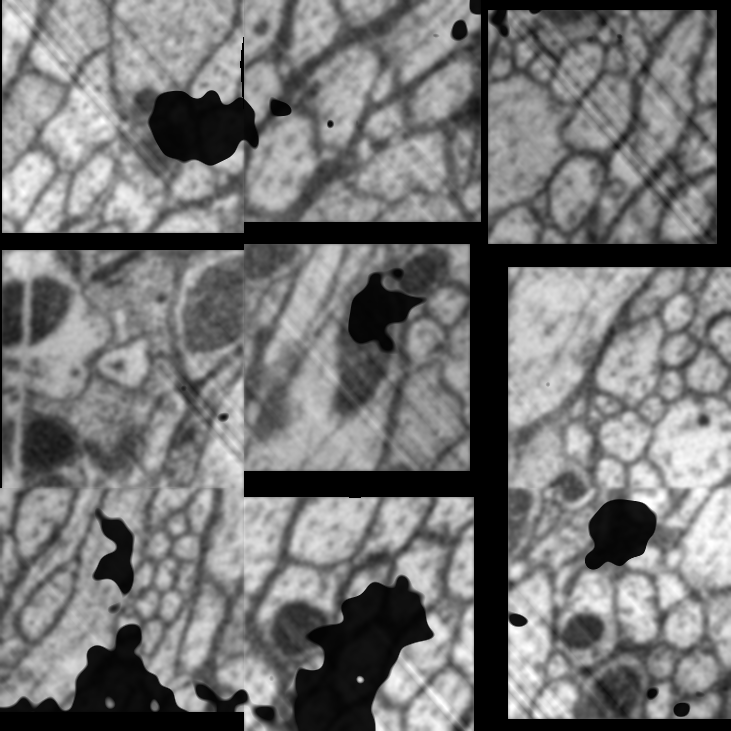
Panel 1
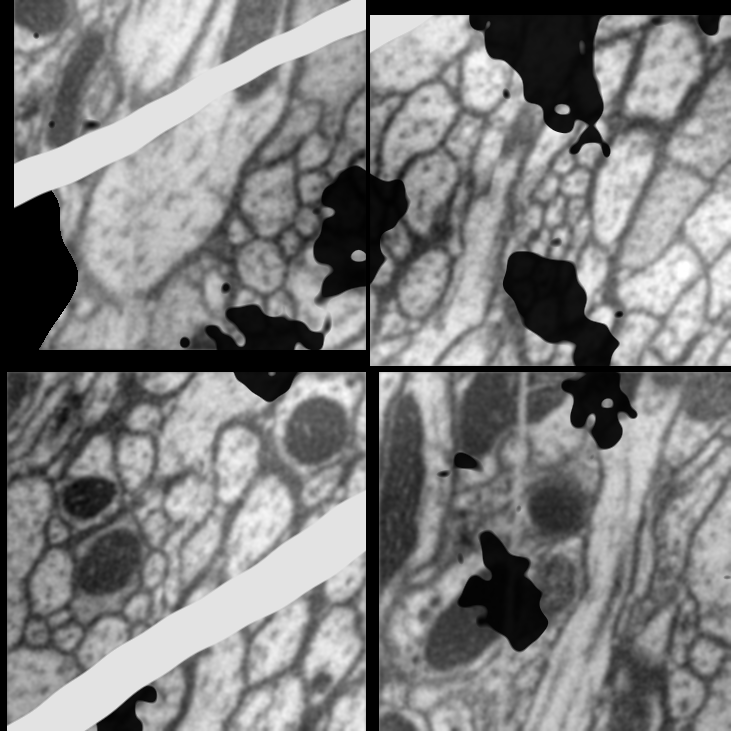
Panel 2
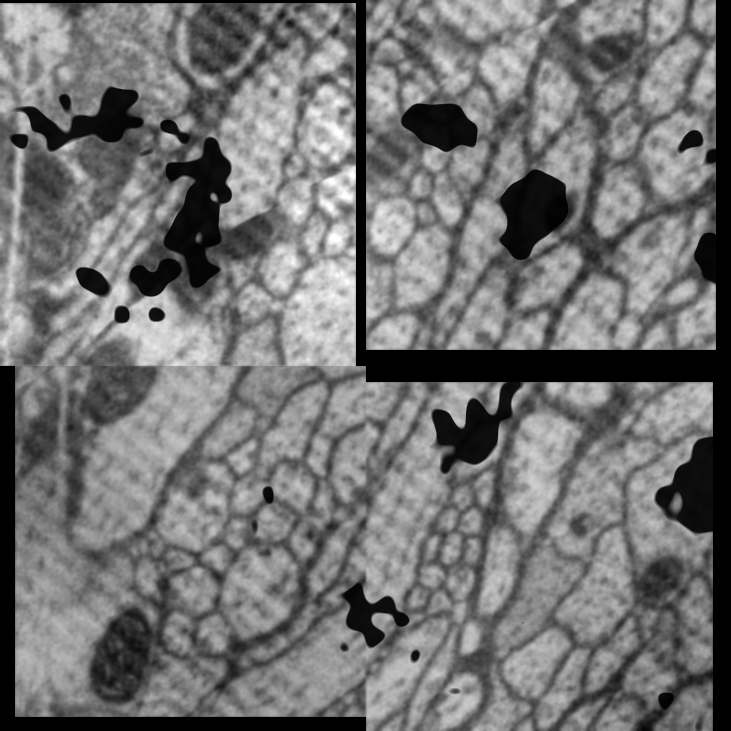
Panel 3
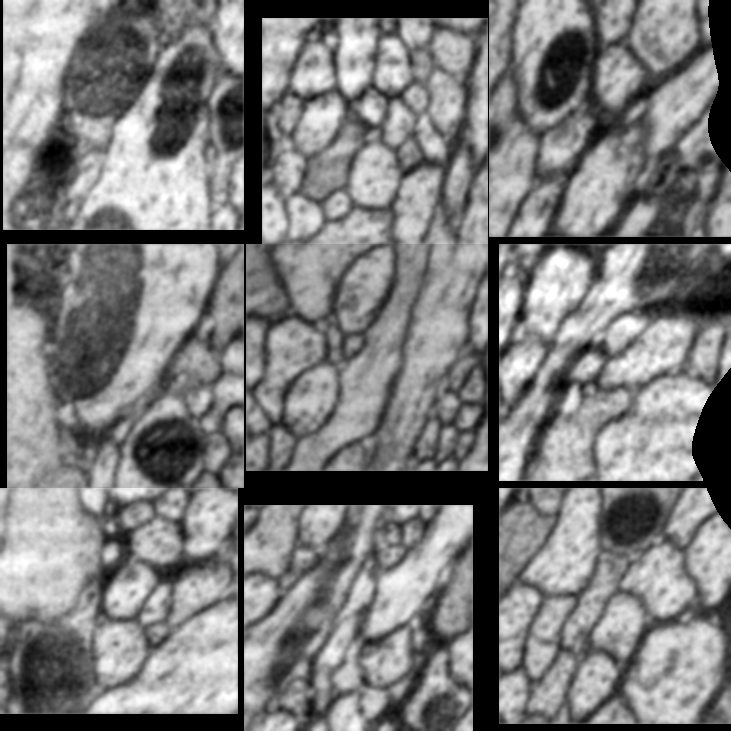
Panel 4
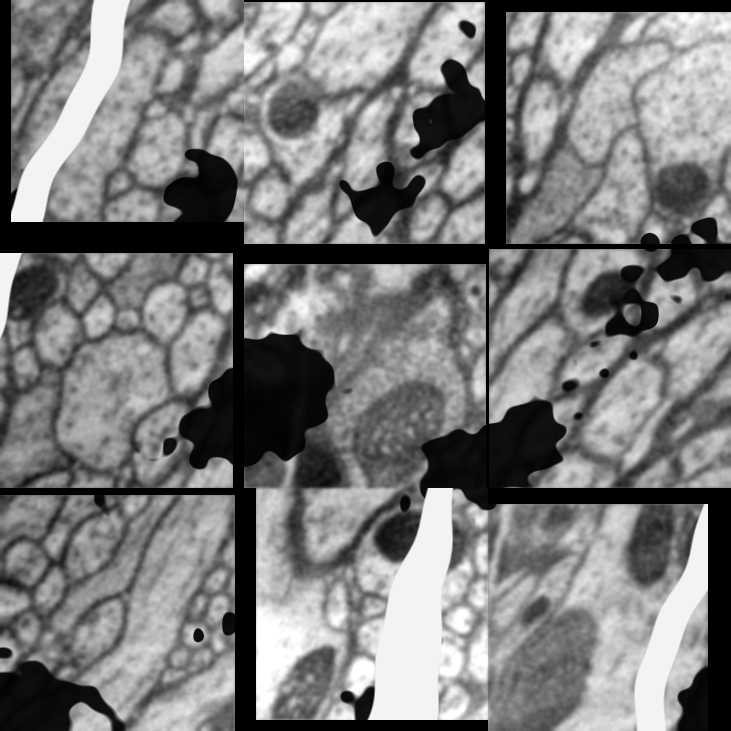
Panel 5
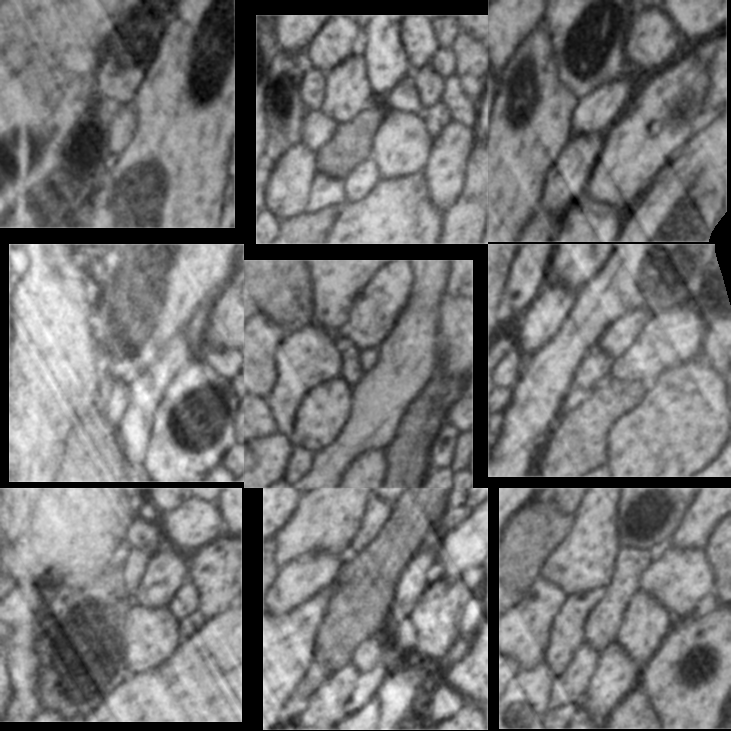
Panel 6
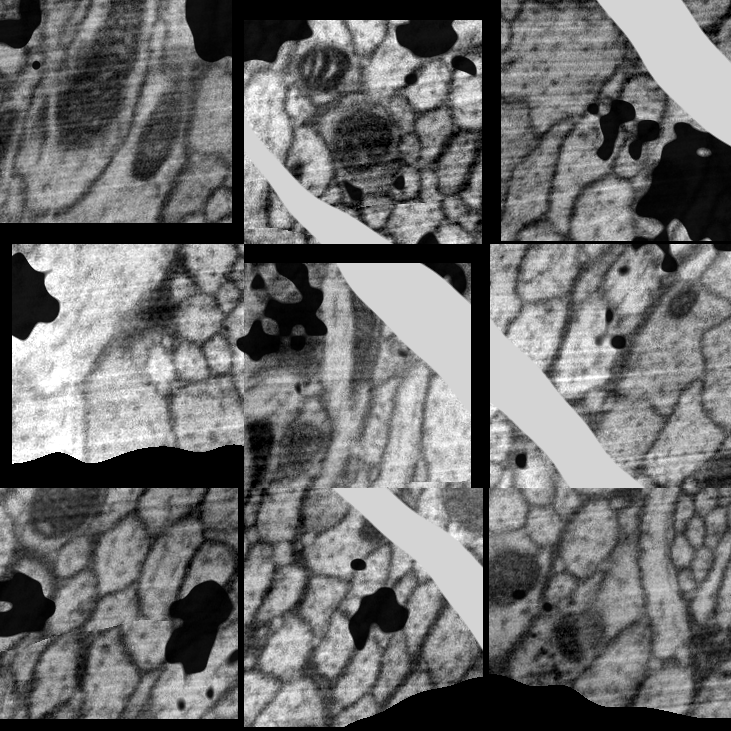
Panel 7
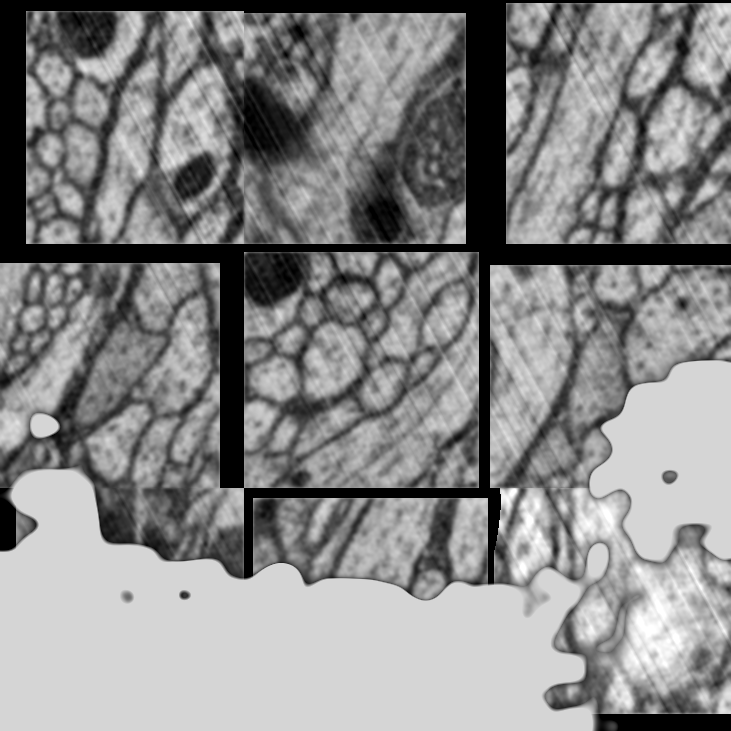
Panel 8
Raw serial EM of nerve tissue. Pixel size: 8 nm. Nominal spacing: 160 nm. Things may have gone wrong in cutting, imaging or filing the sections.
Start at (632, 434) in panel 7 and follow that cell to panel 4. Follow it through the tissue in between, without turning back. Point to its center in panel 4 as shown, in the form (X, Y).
(521, 531)

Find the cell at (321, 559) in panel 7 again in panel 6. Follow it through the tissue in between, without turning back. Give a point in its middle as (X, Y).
(525, 633)

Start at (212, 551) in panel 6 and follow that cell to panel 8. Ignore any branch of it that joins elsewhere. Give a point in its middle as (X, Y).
(327, 425)

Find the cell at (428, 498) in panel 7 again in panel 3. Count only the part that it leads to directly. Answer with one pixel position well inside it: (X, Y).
(609, 662)

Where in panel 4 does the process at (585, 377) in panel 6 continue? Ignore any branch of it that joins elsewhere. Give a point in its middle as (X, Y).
(587, 370)

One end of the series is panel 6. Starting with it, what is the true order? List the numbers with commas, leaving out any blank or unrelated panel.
6, 4, 8, 5, 3, 1, 2, 7

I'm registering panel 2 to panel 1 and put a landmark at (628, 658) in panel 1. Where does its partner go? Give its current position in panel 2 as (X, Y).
(129, 520)

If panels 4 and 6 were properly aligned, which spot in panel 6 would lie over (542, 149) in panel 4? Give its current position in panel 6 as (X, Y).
(565, 135)

